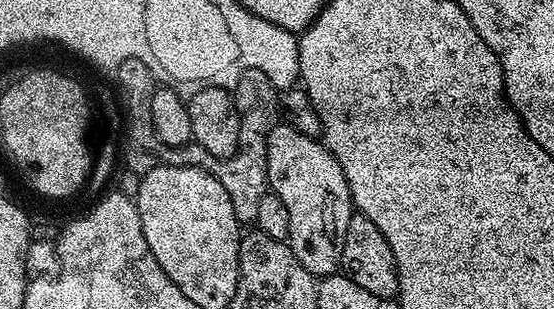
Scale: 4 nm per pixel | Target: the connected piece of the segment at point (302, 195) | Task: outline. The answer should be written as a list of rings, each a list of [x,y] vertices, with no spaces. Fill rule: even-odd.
[[[285,121],[276,122],[266,132],[265,142],[267,181],[270,190],[289,209],[287,239],[297,261],[316,277],[336,274],[343,262],[345,233],[353,214],[351,190],[341,165],[319,139],[297,133]]]

